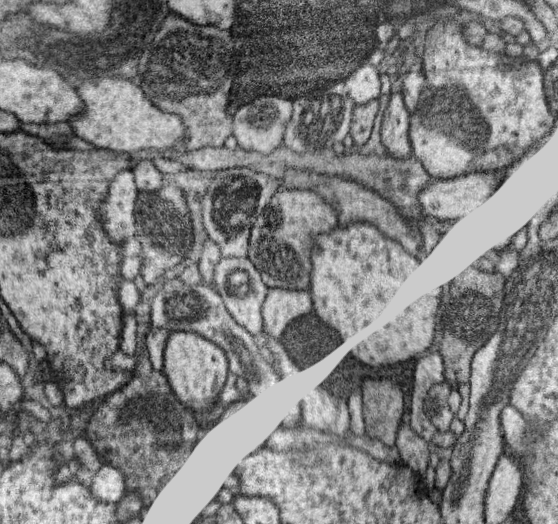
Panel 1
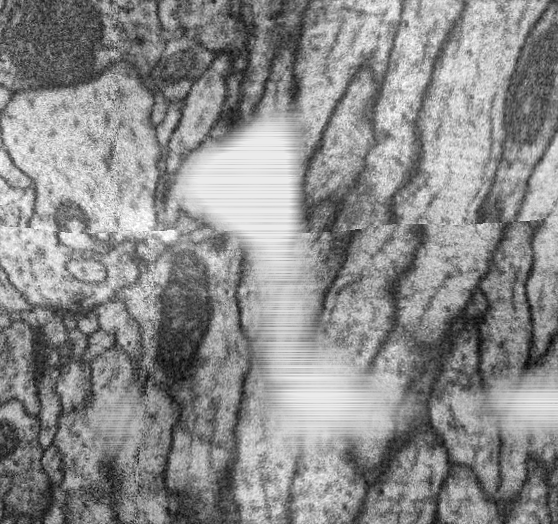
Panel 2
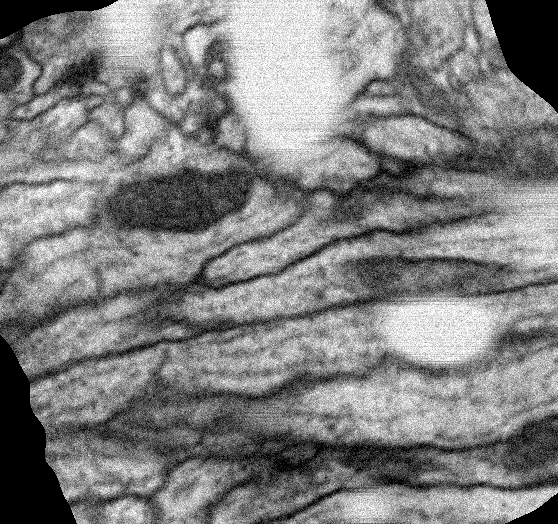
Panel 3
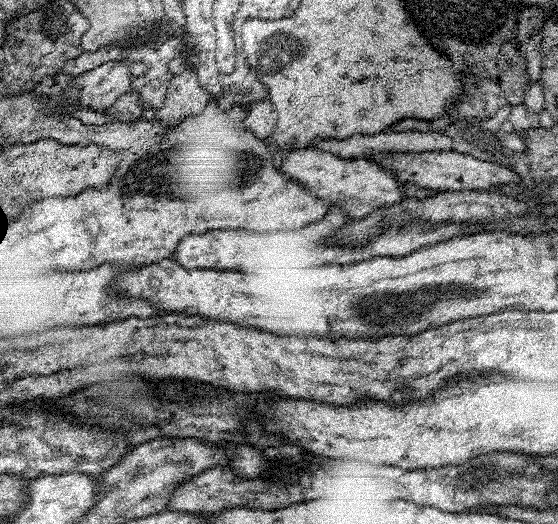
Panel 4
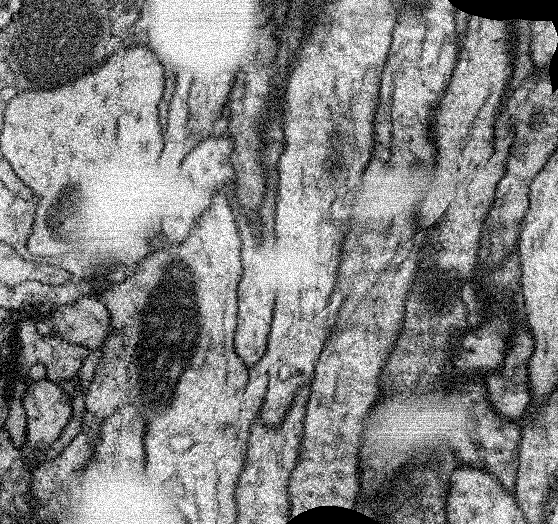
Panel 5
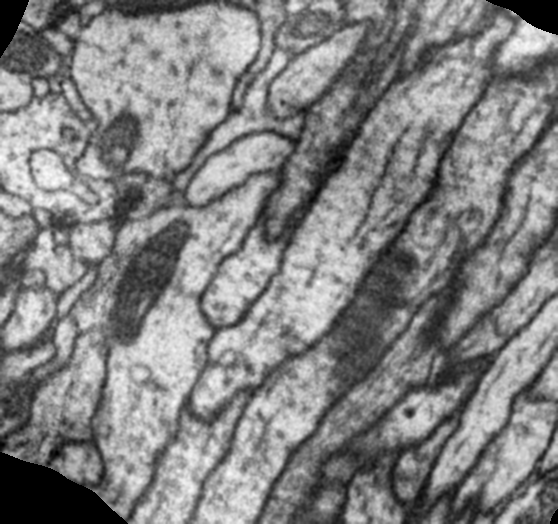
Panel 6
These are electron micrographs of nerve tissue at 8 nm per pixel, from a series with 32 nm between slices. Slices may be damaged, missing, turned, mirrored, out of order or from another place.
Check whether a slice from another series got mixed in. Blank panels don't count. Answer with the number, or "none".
1

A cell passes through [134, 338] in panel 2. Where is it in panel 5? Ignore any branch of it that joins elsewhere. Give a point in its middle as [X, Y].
[86, 325]

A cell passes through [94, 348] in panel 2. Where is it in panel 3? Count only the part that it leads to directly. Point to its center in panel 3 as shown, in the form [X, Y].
[110, 114]

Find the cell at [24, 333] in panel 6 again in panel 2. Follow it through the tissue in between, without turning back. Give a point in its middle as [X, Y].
[72, 384]

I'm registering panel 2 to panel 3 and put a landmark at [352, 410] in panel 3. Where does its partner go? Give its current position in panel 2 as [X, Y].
[454, 253]

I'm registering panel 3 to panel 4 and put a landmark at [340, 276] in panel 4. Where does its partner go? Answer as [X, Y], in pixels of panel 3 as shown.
[350, 248]

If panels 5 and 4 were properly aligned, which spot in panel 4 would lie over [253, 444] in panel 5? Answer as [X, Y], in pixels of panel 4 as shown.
[86, 279]

